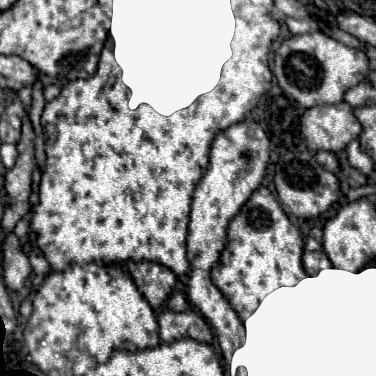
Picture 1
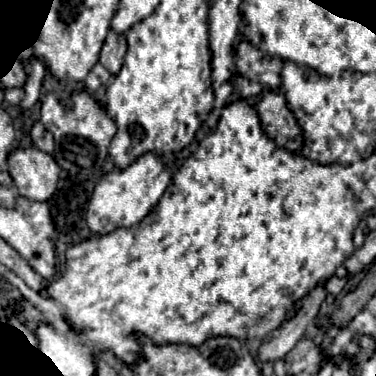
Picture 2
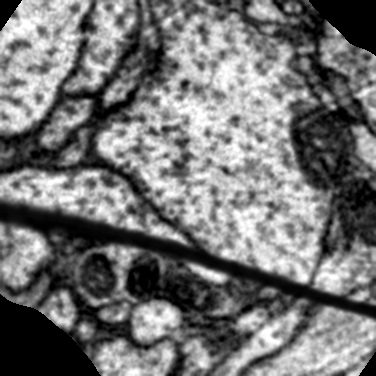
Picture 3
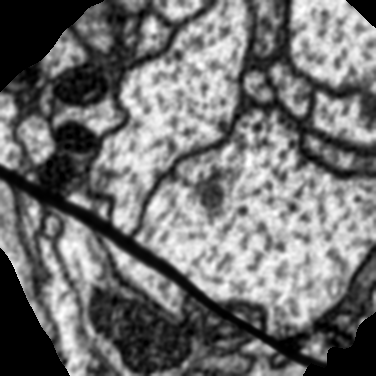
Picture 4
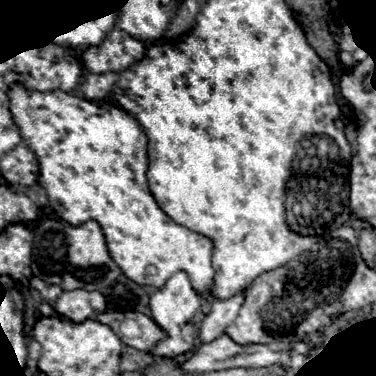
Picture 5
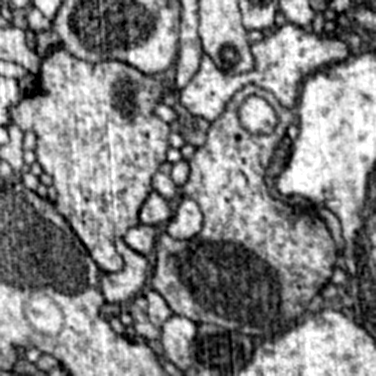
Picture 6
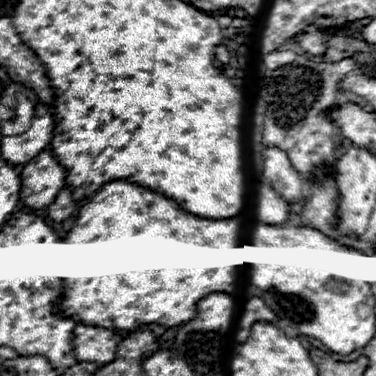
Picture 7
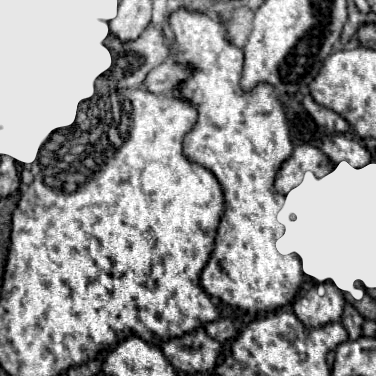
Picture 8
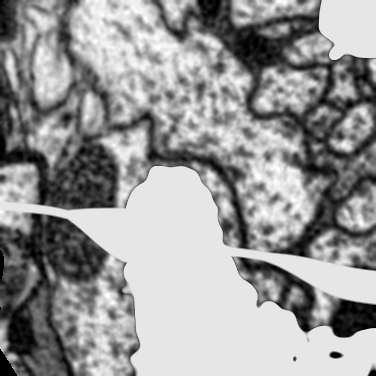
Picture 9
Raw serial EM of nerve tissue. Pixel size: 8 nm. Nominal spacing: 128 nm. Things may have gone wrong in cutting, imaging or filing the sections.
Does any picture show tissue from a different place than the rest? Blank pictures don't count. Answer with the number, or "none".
6

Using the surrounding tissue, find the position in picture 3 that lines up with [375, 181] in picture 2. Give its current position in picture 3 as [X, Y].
[205, 9]

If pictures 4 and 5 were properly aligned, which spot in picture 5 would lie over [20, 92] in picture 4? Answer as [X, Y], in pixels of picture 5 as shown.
[35, 309]

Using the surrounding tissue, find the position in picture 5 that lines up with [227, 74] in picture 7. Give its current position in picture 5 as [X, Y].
[288, 149]

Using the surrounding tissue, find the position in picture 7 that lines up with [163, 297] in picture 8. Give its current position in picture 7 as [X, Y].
[97, 146]

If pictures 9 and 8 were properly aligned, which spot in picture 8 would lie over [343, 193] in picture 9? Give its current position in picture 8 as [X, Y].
[304, 289]

